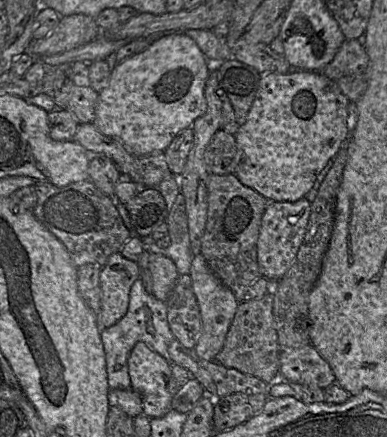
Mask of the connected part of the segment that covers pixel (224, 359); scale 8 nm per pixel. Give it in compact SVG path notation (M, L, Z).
M272 294L249 301L240 302L224 345L216 356L216 361L242 373L255 376L268 384L280 377L280 345L273 316Z

